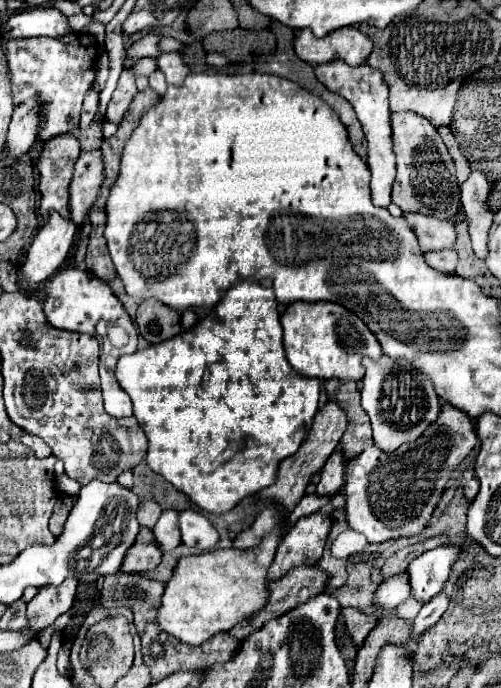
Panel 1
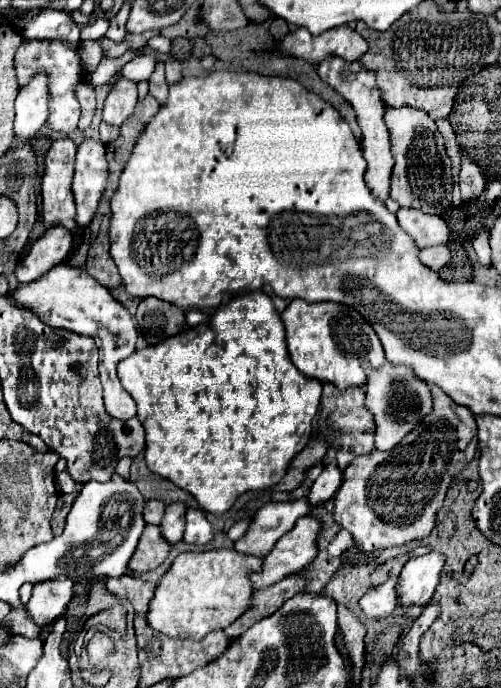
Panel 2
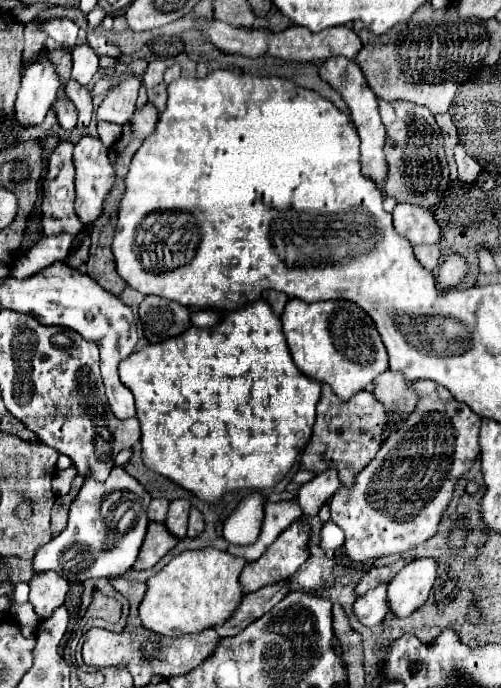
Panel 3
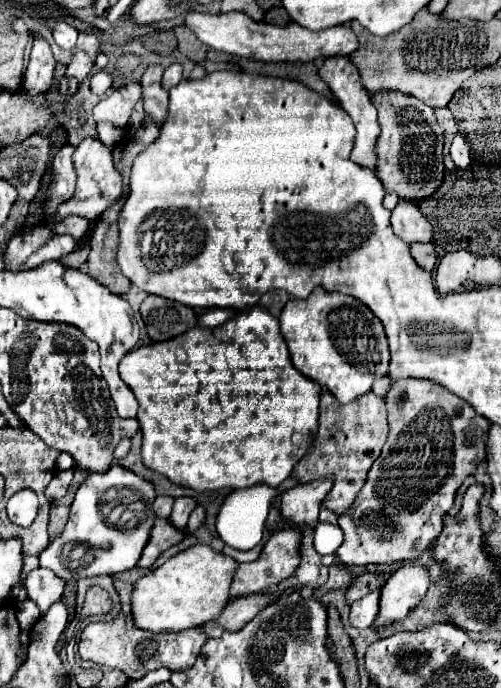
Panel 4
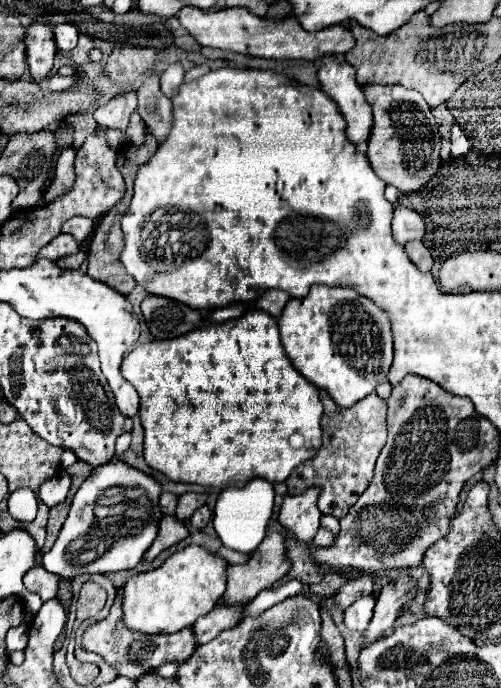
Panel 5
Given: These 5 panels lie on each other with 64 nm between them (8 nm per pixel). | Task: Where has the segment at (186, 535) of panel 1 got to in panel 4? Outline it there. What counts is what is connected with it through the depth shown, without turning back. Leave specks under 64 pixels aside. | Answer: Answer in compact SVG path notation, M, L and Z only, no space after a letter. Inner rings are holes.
M196 506L194 508L194 512L190 514L190 520L188 520L188 532L190 534L194 534L200 526L202 526L202 522L204 522L204 518L206 518L206 512L204 512L204 508L202 506Z

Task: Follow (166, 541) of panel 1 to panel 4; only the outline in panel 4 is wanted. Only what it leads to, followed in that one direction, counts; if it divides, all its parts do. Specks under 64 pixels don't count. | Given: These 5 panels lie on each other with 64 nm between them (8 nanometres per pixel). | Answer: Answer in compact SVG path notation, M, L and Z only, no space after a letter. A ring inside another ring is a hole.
M176 498L174 500L174 508L172 508L172 514L170 514L170 524L178 530L186 530L186 522L188 522L188 516L190 512L194 510L196 506L196 500L194 498Z

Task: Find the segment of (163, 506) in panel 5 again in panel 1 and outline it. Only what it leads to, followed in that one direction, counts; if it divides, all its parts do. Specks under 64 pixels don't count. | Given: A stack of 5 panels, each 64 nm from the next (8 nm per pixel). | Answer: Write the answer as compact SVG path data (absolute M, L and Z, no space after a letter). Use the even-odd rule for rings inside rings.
M144 500L144 502L140 502L136 514L138 514L138 522L140 522L140 526L154 528L154 524L158 522L158 516L162 514L162 508L160 508L154 500Z

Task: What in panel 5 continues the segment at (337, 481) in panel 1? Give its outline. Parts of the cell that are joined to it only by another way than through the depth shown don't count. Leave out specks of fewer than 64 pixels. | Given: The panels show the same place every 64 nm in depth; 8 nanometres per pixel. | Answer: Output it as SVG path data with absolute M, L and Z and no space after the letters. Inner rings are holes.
M312 486L302 494L286 494L284 504L280 508L280 518L278 522L292 532L300 542L310 542L318 528L320 528L320 512L318 512L318 496L320 488Z

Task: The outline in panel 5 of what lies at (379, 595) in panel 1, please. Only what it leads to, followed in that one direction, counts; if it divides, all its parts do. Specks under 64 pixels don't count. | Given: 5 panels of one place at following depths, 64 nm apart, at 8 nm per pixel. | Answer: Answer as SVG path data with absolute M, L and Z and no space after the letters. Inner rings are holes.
M362 596L362 598L358 598L352 606L346 608L344 624L348 628L352 628L352 630L366 630L368 622L374 616L374 604L376 604L374 596Z

